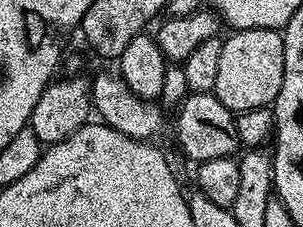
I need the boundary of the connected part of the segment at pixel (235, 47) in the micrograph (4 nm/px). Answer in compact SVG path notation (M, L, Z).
M239 30L230 33L230 35L230 38L228 39L226 37L221 44L221 51L219 52L219 77L215 79L213 93L217 95L219 101L222 102L227 109L234 112L259 108L260 106L272 107L275 96L279 96L279 84L283 84L283 40L281 39L281 30Z

